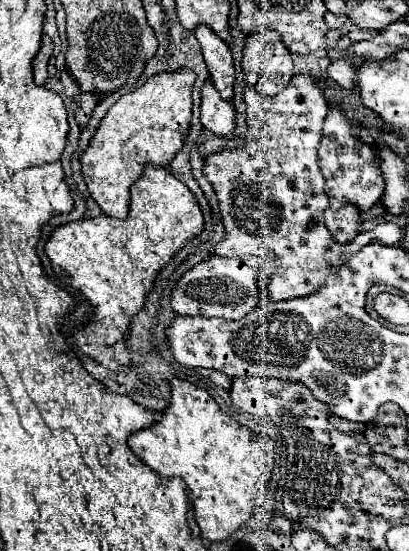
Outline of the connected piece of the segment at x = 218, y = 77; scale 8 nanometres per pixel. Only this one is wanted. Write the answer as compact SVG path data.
M199 25L195 29L195 37L201 45L207 69L211 73L211 83L221 93L225 101L233 101L233 85L235 85L235 67L233 57L223 39L219 39L207 25Z

